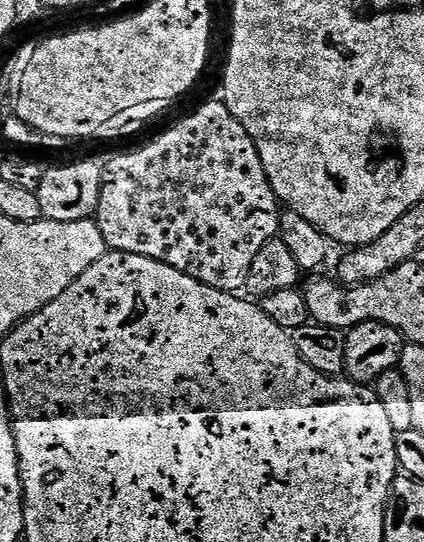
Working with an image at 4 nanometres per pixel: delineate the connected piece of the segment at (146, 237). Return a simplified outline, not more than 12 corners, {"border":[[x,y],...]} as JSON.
{"border":[[223,98],[104,163],[109,248],[232,289],[282,203]]}

